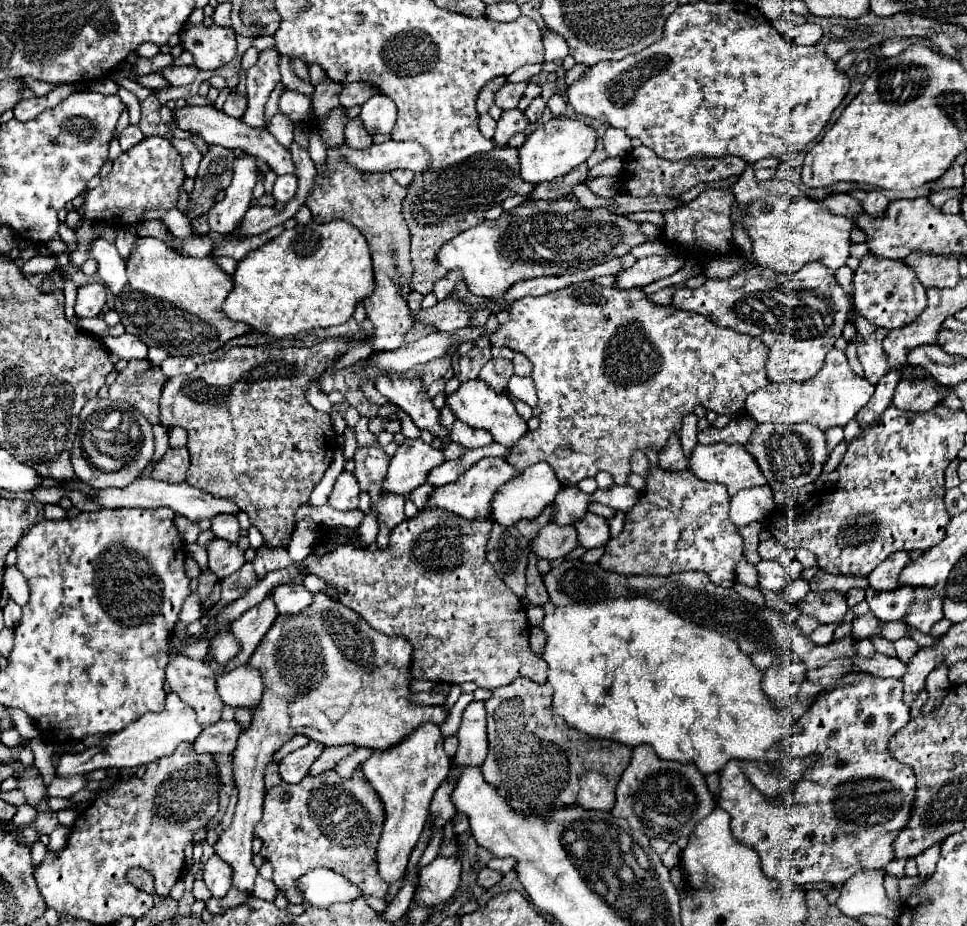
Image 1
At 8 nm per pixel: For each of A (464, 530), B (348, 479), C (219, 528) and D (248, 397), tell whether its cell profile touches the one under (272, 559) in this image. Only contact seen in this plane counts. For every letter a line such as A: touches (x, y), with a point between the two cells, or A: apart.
A: touches (275, 569)
B: apart
C: apart
D: touches (276, 546)

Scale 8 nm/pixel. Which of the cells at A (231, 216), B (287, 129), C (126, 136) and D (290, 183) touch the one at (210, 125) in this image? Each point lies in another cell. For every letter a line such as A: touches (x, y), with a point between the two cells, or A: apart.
A: touches (248, 154)
B: touches (275, 138)
C: apart
D: touches (286, 173)

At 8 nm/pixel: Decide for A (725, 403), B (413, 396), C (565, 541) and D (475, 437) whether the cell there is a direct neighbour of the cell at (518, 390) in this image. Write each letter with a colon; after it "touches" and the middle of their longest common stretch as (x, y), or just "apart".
A: touches (535, 388)
B: apart
C: apart
D: apart

